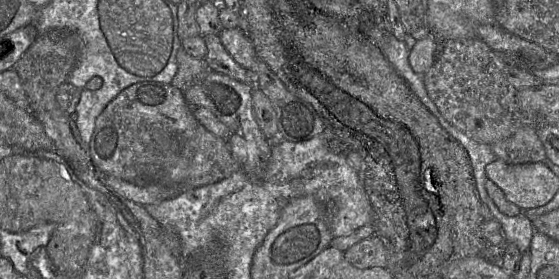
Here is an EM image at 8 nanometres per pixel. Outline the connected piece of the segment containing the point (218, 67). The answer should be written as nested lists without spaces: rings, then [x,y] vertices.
[[[207,34],[203,38],[207,46],[207,54],[204,59],[210,70],[227,75],[238,81],[255,85],[253,74],[234,60],[221,43],[219,35]]]

